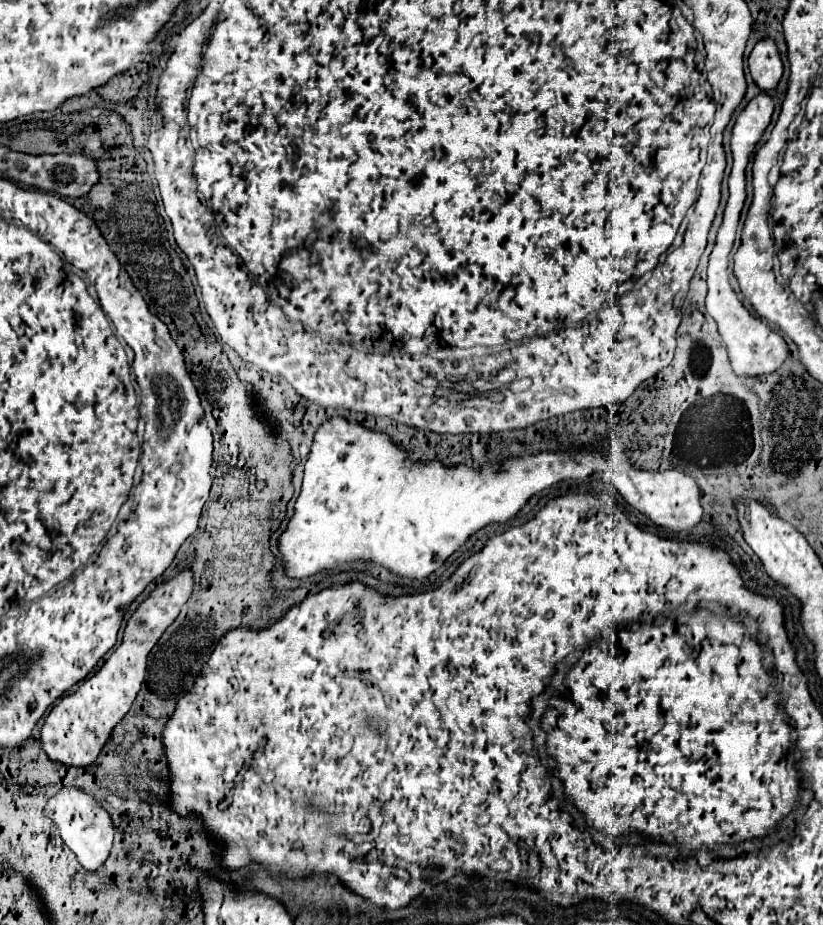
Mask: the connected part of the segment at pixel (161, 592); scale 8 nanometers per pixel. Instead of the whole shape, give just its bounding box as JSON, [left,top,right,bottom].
[40,569,194,767]

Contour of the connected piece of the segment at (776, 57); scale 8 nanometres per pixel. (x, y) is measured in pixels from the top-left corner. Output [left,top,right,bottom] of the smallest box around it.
[748,39,782,91]

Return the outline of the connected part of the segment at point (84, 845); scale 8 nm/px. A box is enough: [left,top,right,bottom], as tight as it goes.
[44,789,114,871]

